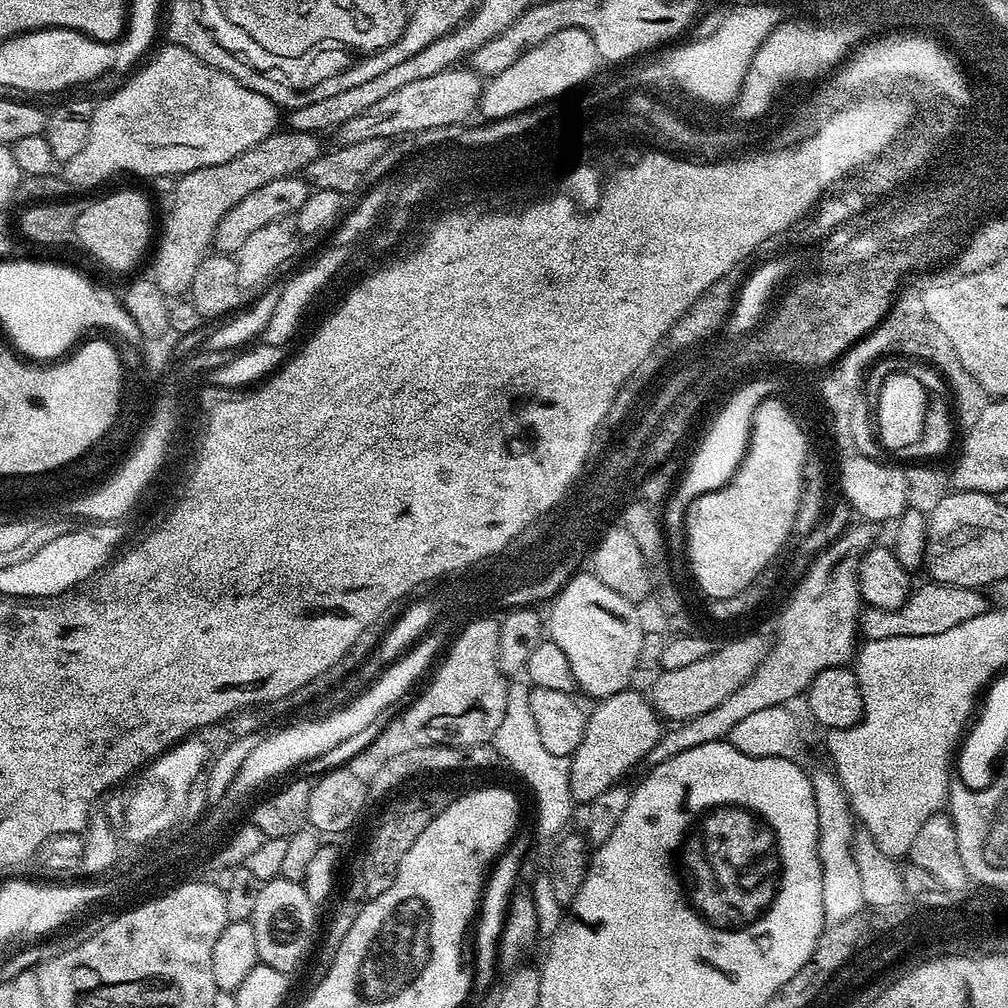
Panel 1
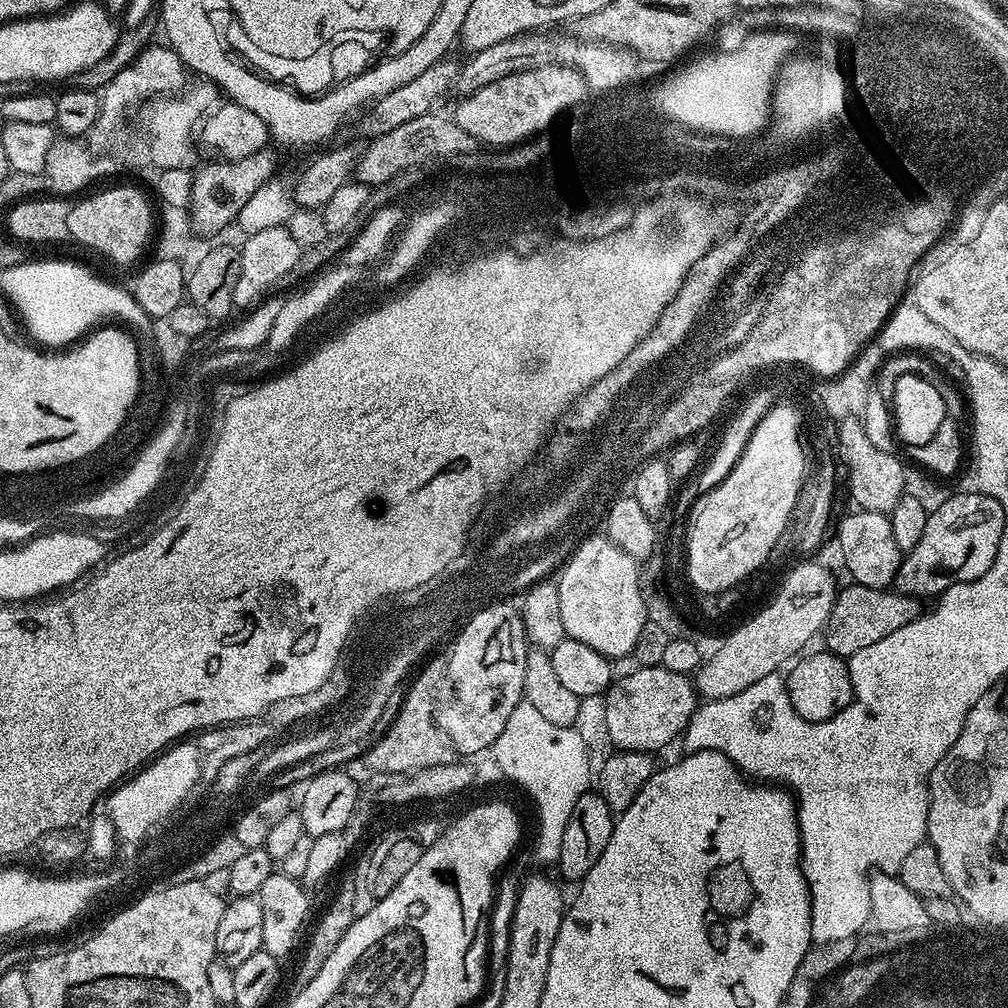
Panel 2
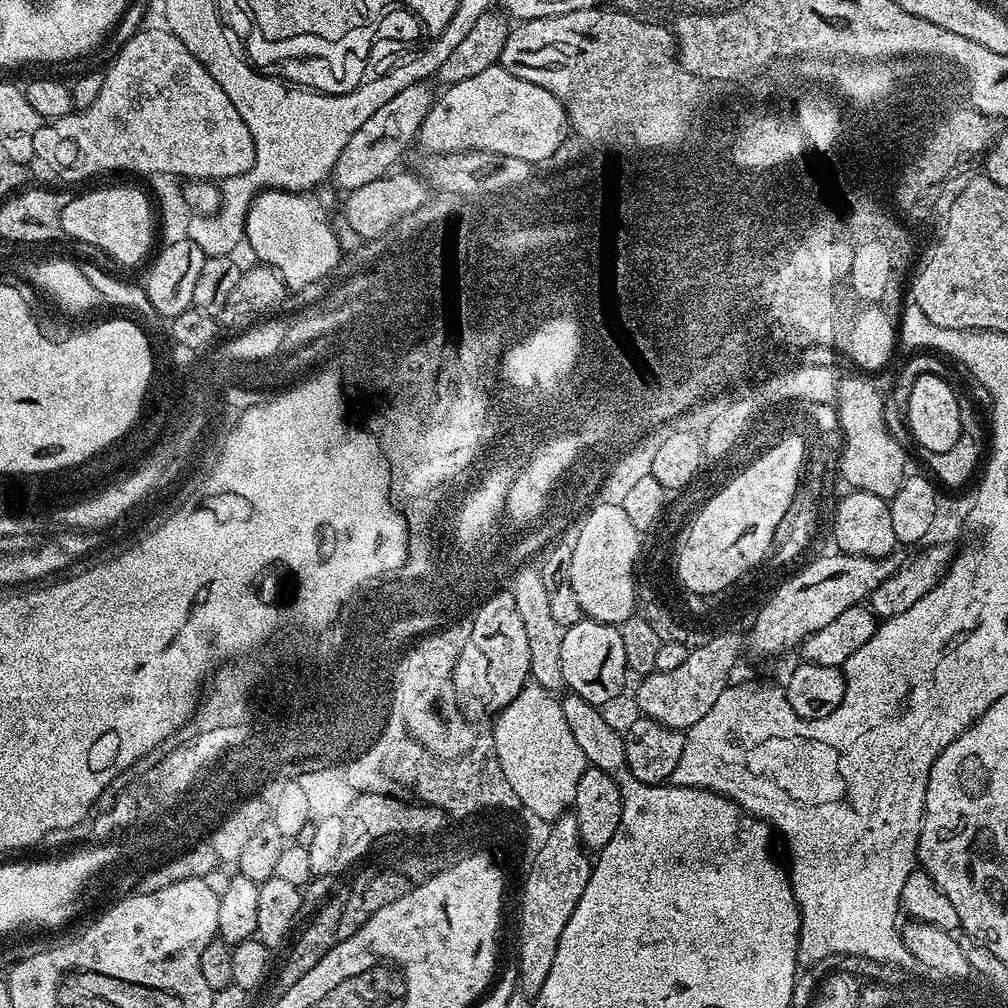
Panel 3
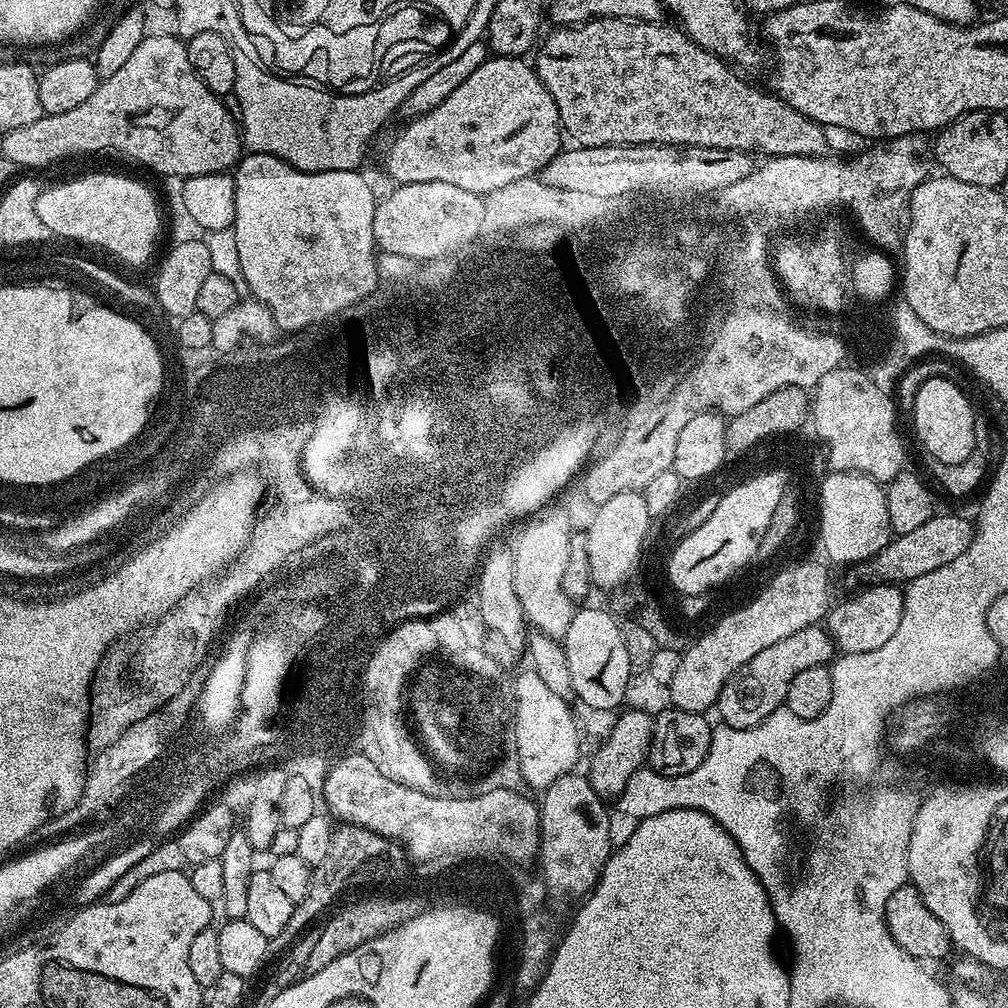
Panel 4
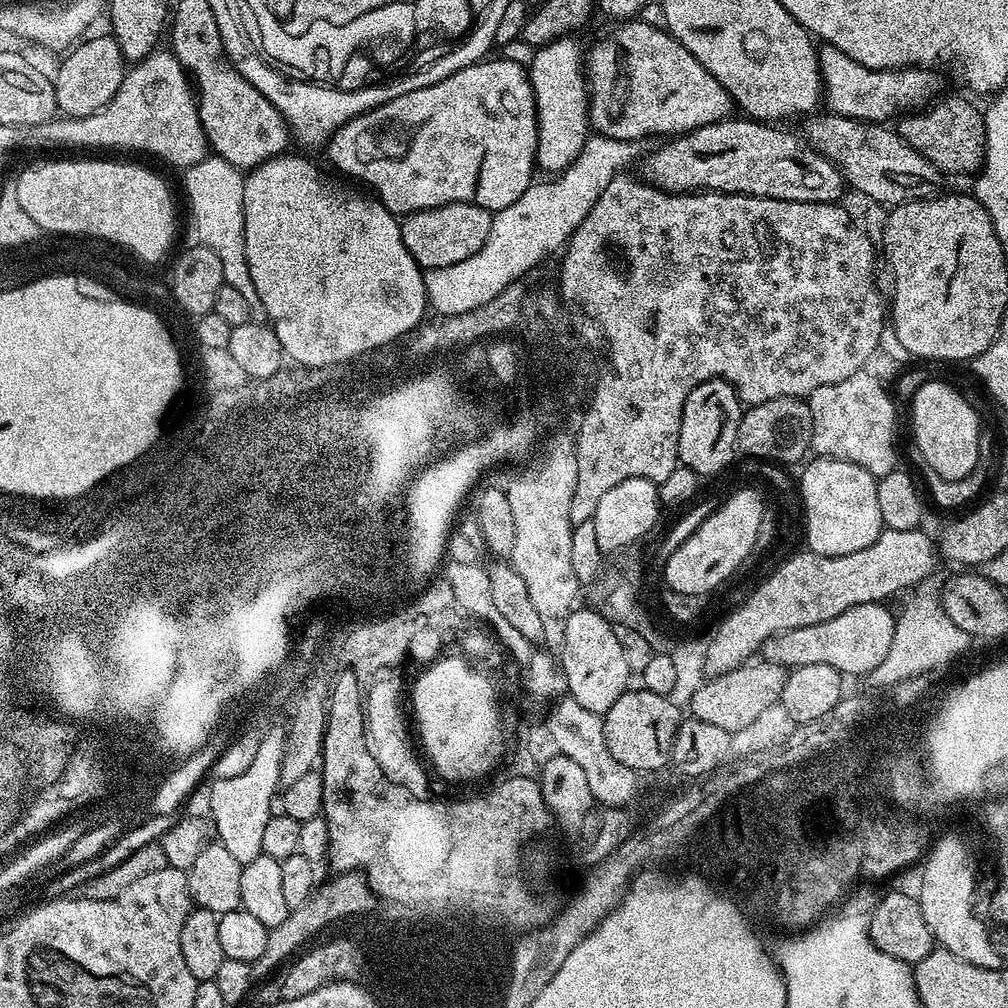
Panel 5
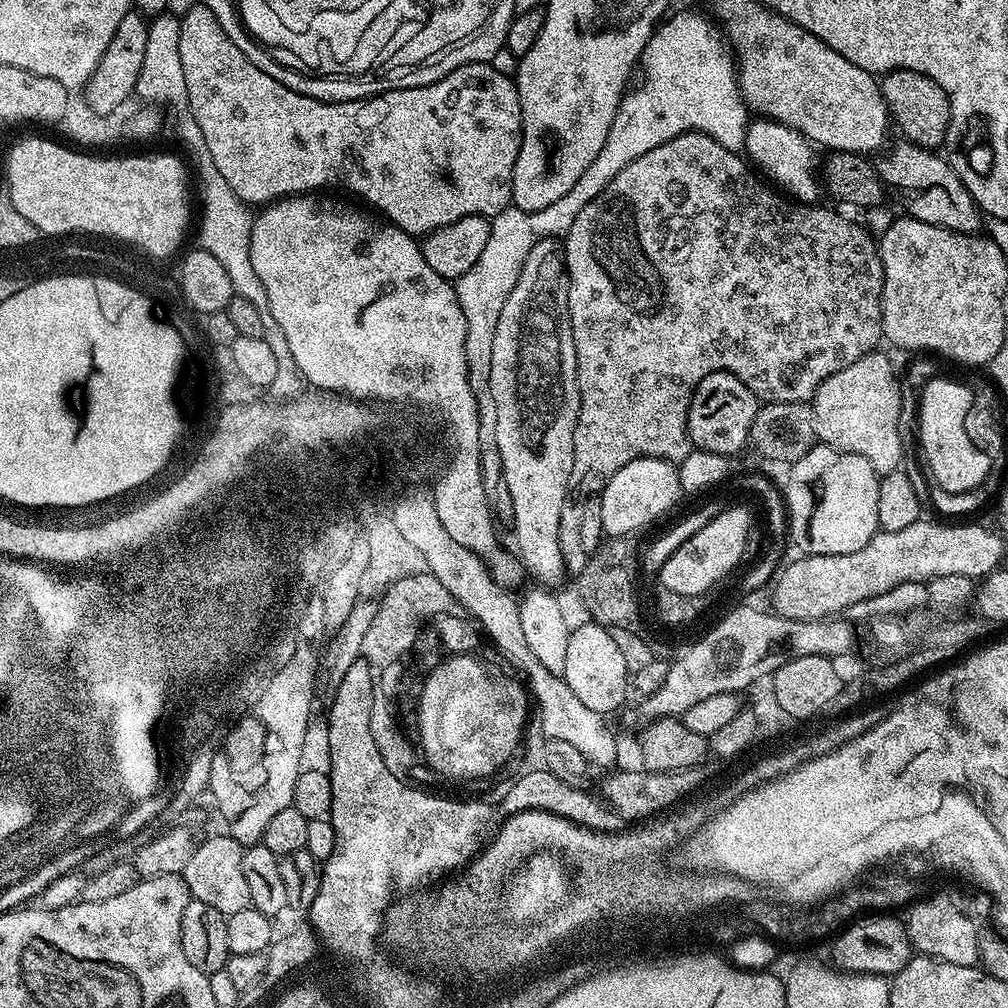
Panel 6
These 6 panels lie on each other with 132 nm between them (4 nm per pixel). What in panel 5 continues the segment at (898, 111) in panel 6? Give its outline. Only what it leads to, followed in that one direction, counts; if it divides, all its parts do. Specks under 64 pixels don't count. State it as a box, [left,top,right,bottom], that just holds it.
[898,95,985,176]

